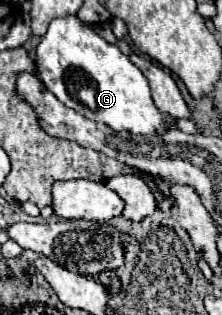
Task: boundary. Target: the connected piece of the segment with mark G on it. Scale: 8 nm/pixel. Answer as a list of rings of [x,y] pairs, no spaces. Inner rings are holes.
[[[78,16],[54,18],[48,32],[36,46],[36,70],[46,88],[68,108],[94,122],[104,122],[114,130],[130,130],[134,134],[162,134],[166,130],[164,116],[152,102],[150,86],[138,66],[120,52],[116,44],[106,42]],[[80,68],[84,78],[76,84],[70,76]]]

